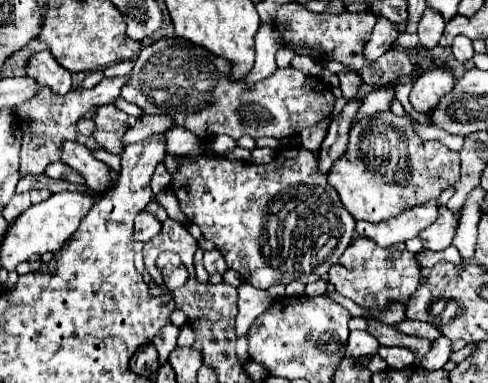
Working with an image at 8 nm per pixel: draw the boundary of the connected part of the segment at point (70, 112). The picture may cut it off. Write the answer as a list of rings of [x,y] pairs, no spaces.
[[[115,77],[115,79],[103,79],[97,87],[93,89],[75,89],[67,93],[65,97],[55,95],[51,89],[39,89],[31,101],[25,101],[23,105],[17,107],[17,113],[23,121],[23,145],[21,145],[21,177],[25,175],[39,175],[45,173],[47,163],[55,163],[61,157],[61,147],[63,143],[77,141],[77,121],[89,113],[89,109],[97,105],[107,105],[113,103],[113,99],[119,97],[121,87],[127,83],[127,77]]]

